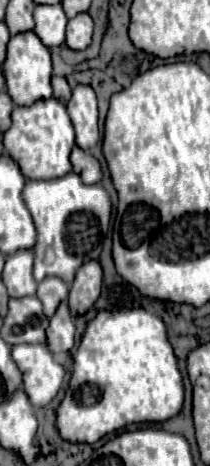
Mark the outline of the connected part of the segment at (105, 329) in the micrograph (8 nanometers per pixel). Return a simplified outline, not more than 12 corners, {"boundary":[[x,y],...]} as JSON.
{"boundary":[[101,310],[57,430],[93,444],[183,406],[159,316]]}

